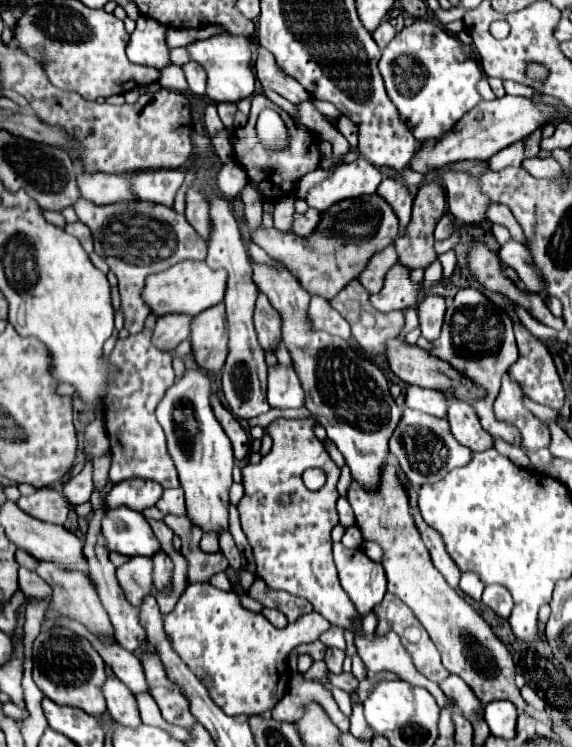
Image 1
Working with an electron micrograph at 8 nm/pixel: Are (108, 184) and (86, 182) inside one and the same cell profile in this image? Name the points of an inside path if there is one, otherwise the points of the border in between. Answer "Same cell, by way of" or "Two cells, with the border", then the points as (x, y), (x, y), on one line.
Same cell, by way of (98, 181)

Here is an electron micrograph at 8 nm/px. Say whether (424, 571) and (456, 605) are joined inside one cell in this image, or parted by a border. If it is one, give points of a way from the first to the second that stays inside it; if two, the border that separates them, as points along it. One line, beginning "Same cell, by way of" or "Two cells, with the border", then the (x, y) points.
Same cell, by way of (449, 609)

